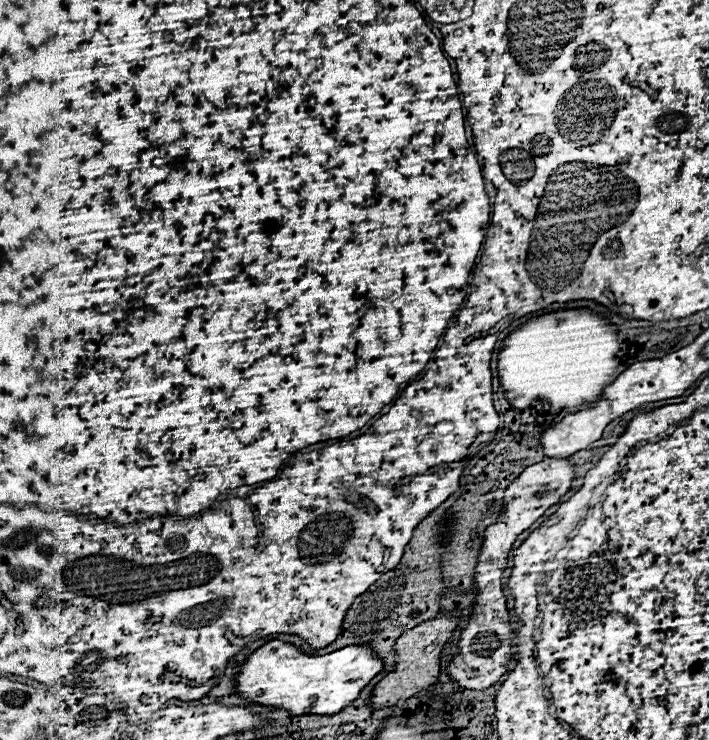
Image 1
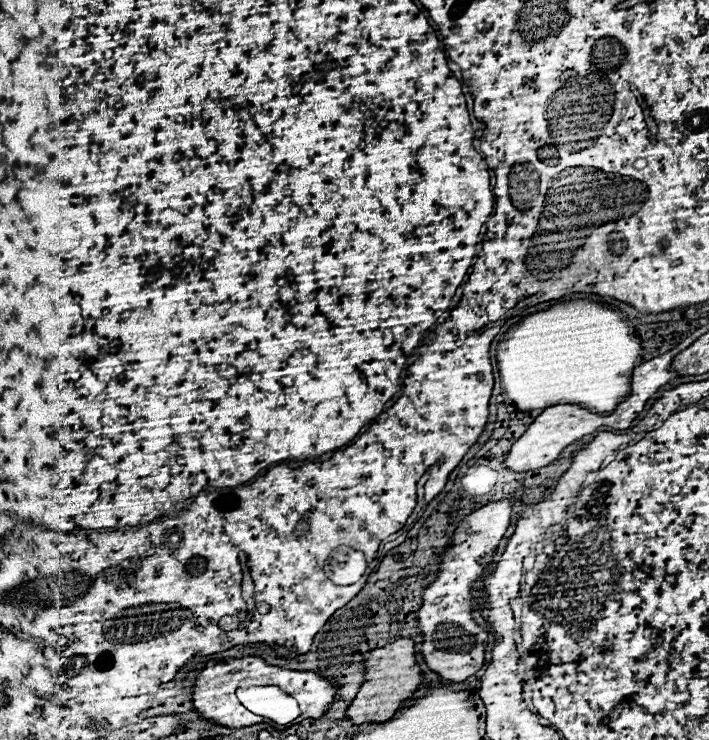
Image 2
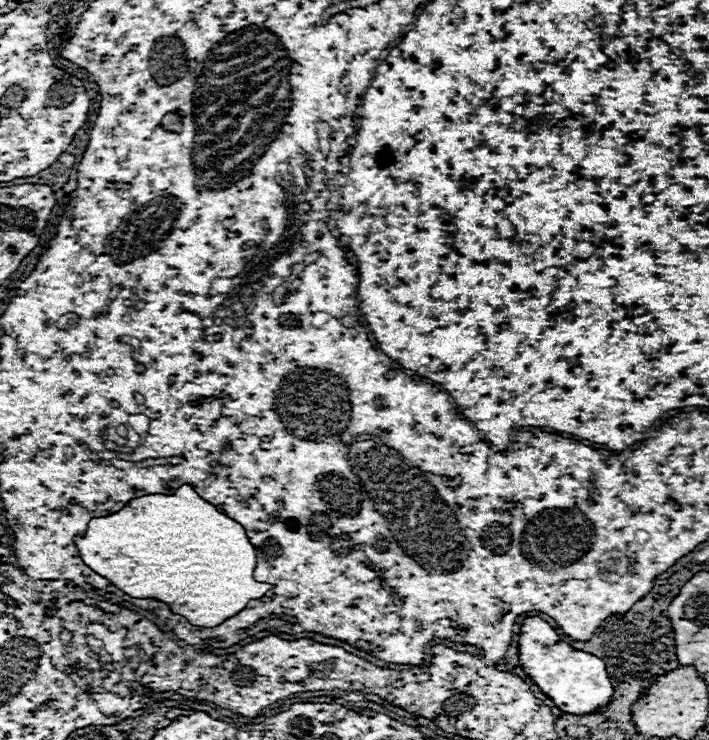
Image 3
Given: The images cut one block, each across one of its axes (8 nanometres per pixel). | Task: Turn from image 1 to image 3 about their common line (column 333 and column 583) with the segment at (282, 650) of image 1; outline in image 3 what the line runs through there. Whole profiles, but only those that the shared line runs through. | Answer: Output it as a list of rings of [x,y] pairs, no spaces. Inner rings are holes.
[[[526,618],[520,628],[520,666],[536,682],[536,686],[554,700],[554,704],[568,714],[594,714],[602,706],[608,706],[614,696],[612,682],[606,672],[606,664],[588,652],[576,650],[562,642],[556,630],[542,618]]]

